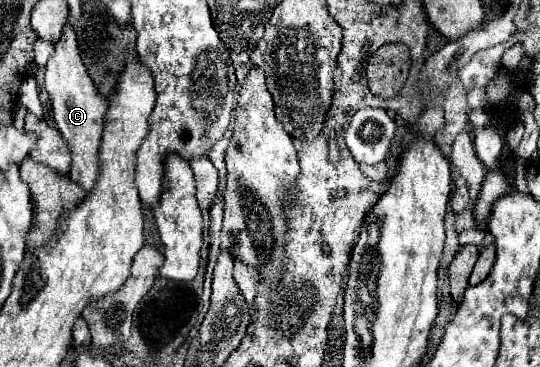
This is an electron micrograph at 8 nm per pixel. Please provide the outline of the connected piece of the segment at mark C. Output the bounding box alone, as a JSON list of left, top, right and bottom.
[45,22,107,192]

